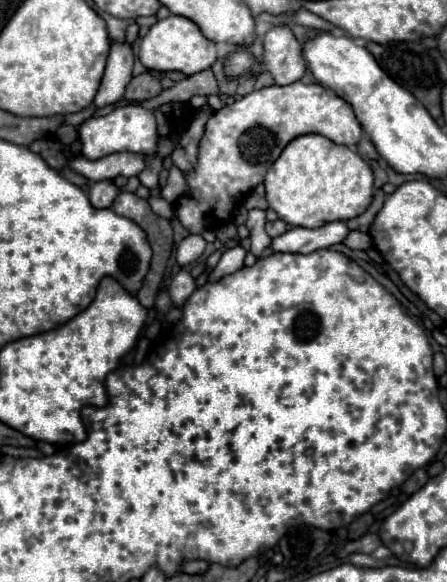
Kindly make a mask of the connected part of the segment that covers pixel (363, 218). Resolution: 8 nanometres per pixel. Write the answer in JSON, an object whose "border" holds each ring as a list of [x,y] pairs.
{"border":[[[376,191],[376,195],[374,195],[374,201],[370,203],[370,207],[362,213],[362,215],[358,215],[358,217],[354,217],[354,219],[350,219],[346,225],[354,231],[368,231],[370,229],[370,225],[372,225],[372,219],[376,217],[376,213],[380,211],[380,207],[382,207],[382,203],[384,203],[384,199],[386,199],[386,193],[384,191]]]}

